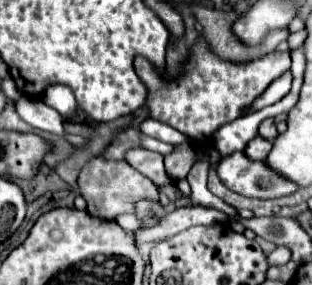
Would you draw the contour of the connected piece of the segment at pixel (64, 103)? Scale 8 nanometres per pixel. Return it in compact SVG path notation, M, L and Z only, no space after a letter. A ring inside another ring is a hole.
M56 84L49 86L42 96L44 103L56 109L64 118L70 118L72 112L76 112L76 102L74 102L74 94L70 92L70 88Z

